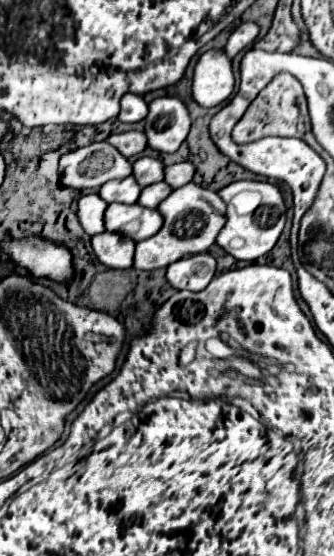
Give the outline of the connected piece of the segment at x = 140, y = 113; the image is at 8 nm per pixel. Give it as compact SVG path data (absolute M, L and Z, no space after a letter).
M124 94L122 96L122 110L118 114L118 120L122 122L140 122L148 114L148 104L138 94Z

